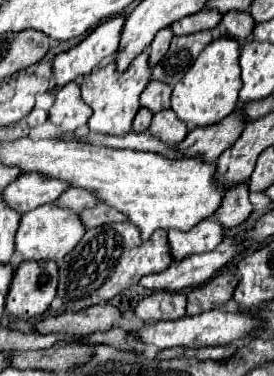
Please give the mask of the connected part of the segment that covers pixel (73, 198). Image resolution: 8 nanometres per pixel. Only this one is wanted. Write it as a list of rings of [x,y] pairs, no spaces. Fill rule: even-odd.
[[[68,188],[60,198],[58,198],[58,206],[70,208],[74,212],[82,212],[86,208],[92,208],[98,204],[98,198],[94,198],[94,194],[90,194],[88,190],[78,190],[78,188]]]

